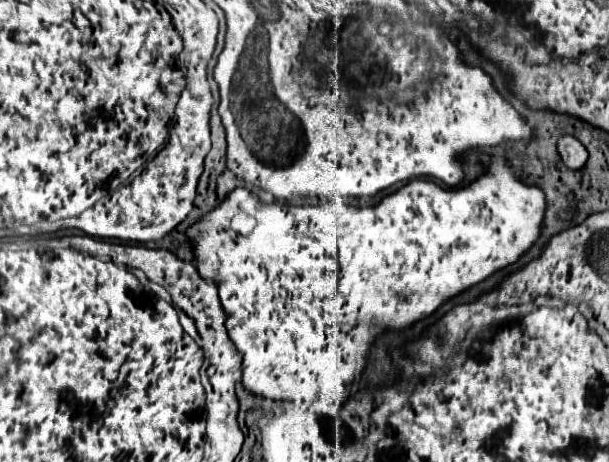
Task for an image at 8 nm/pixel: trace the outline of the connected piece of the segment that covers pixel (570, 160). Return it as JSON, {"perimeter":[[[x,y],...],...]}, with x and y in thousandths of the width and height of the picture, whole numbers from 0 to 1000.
{"perimeter":[[[924,294],[918,303],[918,333],[921,333],[924,355],[938,368],[951,368],[957,364],[957,355],[964,355],[964,325],[941,294]]]}

